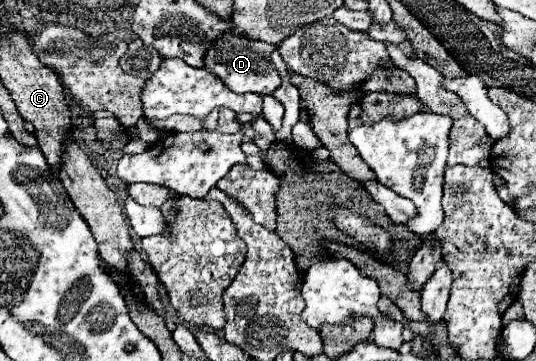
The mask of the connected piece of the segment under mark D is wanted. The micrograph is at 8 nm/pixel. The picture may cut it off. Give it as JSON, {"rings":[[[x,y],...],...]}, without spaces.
{"rings":[[[234,31],[222,33],[204,53],[204,69],[216,75],[228,89],[236,93],[258,93],[258,95],[268,95],[274,89],[280,87],[280,75],[270,61],[270,53],[276,47],[264,41],[256,39],[246,39],[244,35],[236,35]]]}

